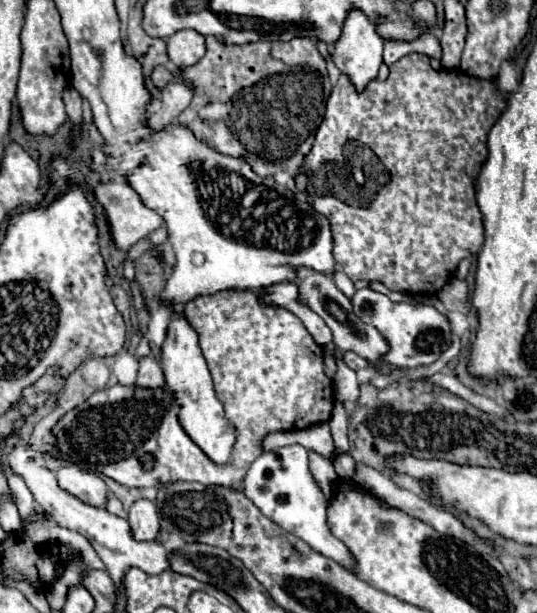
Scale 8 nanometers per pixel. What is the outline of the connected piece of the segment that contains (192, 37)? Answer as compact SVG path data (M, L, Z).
M179 30L167 38L167 54L175 68L193 66L205 54L205 38L195 30Z

